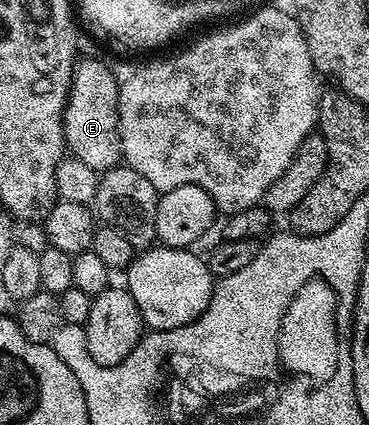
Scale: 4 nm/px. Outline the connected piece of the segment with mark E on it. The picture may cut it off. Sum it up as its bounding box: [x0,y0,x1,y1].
[64,57,121,175]

